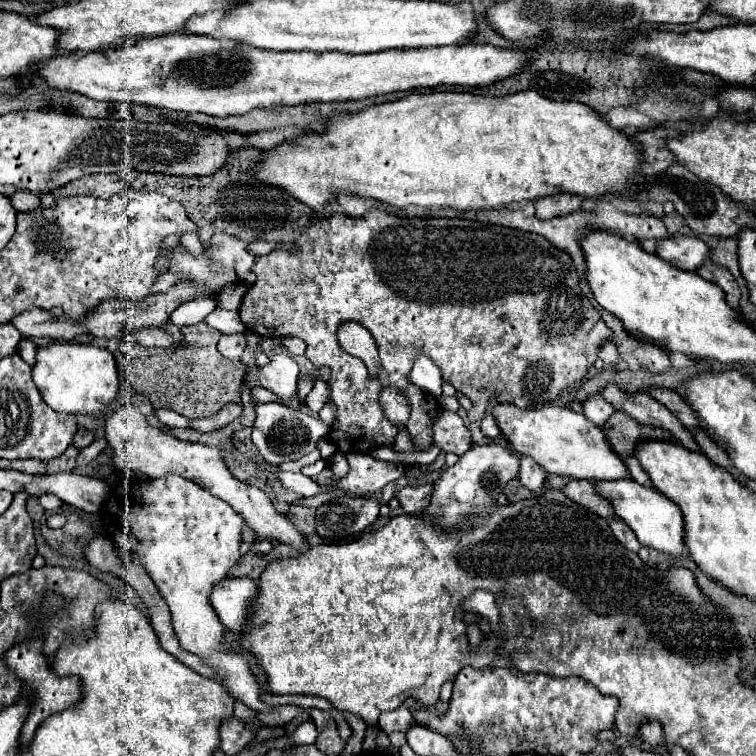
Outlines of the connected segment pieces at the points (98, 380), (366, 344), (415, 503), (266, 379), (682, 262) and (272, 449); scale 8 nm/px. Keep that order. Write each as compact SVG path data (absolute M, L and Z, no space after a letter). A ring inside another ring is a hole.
M57 342L39 348L37 362L33 366L33 382L47 406L51 406L55 412L93 418L101 418L105 408L117 402L121 392L121 378L113 354L105 348L87 344Z
M343 322L341 326L337 330L337 339L342 349L362 359L367 365L369 374L375 376L381 368L381 362L379 362L379 350L373 336L357 322ZM341 326L353 326L353 328L341 330Z
M423 484L423 486L407 486L403 488L397 498L407 514L417 514L425 510L431 502L431 488L433 484Z
M273 356L267 366L259 368L257 384L271 390L277 398L289 400L297 392L299 368L291 356Z
M669 236L661 242L657 242L657 254L669 262L671 266L687 272L695 272L699 266L703 266L711 258L709 246L695 238L695 236Z
M267 402L257 406L257 418L253 424L253 444L269 466L279 466L289 460L297 460L305 456L313 448L313 438L319 432L319 424L313 422L309 414L291 408L283 402Z

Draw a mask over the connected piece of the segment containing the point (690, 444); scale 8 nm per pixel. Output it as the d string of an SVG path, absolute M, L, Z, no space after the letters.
M609 384L601 396L613 404L615 410L623 410L625 414L629 414L631 418L635 418L639 424L647 424L647 426L659 426L667 432L673 434L675 440L679 440L687 450L693 452L701 452L699 444L695 442L695 436L679 422L679 418L675 418L675 414L671 414L661 402L657 402L655 398L651 398L647 392L639 392L635 396L623 394L619 390L619 386Z

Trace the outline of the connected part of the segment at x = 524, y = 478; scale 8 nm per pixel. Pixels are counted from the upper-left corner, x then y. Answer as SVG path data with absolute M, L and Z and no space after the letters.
M521 458L521 470L519 470L519 480L523 486L527 486L531 492L539 492L545 486L547 480L547 472L537 466L537 462L533 462L531 458Z

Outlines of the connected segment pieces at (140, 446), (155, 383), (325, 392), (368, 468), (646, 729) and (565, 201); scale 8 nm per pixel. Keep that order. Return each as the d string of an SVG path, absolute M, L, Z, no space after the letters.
M131 404L117 406L115 412L107 414L107 442L115 448L115 464L121 470L133 470L147 478L163 478L167 474L179 474L201 488L209 490L209 494L225 500L239 516L243 516L245 524L255 530L259 538L269 538L275 542L285 542L293 550L305 548L305 536L281 514L275 512L271 500L265 492L255 486L247 486L231 476L227 466L223 464L223 454L219 448L201 444L201 442L181 442L155 426L147 424L147 420L139 414Z
M199 322L195 326L183 326L181 334L183 334L185 342L189 344L187 348L171 350L171 352L161 354L161 356L141 356L141 358L131 358L129 360L129 364L127 364L127 382L131 384L131 388L135 392L139 392L141 396L149 398L149 402L155 410L157 408L173 410L173 412L189 418L189 420L215 416L227 404L241 402L239 390L241 390L241 382L243 382L243 362L241 360L233 362L233 360L227 360L219 354L217 342L219 342L221 334L215 334L215 330L211 330L205 322Z
M317 380L313 390L306 396L304 403L311 412L319 412L329 402L329 386L323 380Z
M349 454L349 474L335 482L337 488L349 494L371 494L379 492L389 482L403 476L403 466L393 462L375 460L369 454Z
M645 720L643 726L641 726L641 736L645 742L649 742L651 746L659 746L663 742L663 730L659 726L659 722L651 722L651 720Z
M557 194L557 196L549 196L549 198L539 198L539 200L535 200L535 214L539 220L551 220L551 218L565 216L565 214L579 210L581 202L583 202L583 198L577 198L571 194Z

